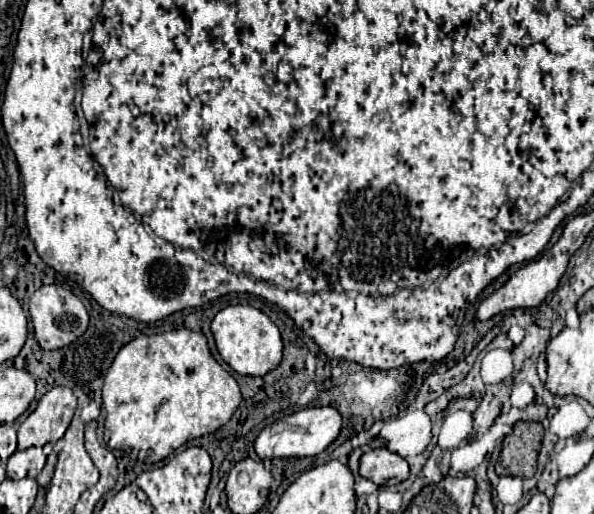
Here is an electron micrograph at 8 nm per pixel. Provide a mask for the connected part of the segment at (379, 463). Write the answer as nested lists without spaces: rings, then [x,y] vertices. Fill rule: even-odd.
[[[377,448],[361,456],[361,476],[377,486],[383,486],[391,478],[403,482],[409,476],[409,466],[399,454],[393,454],[387,448]]]

